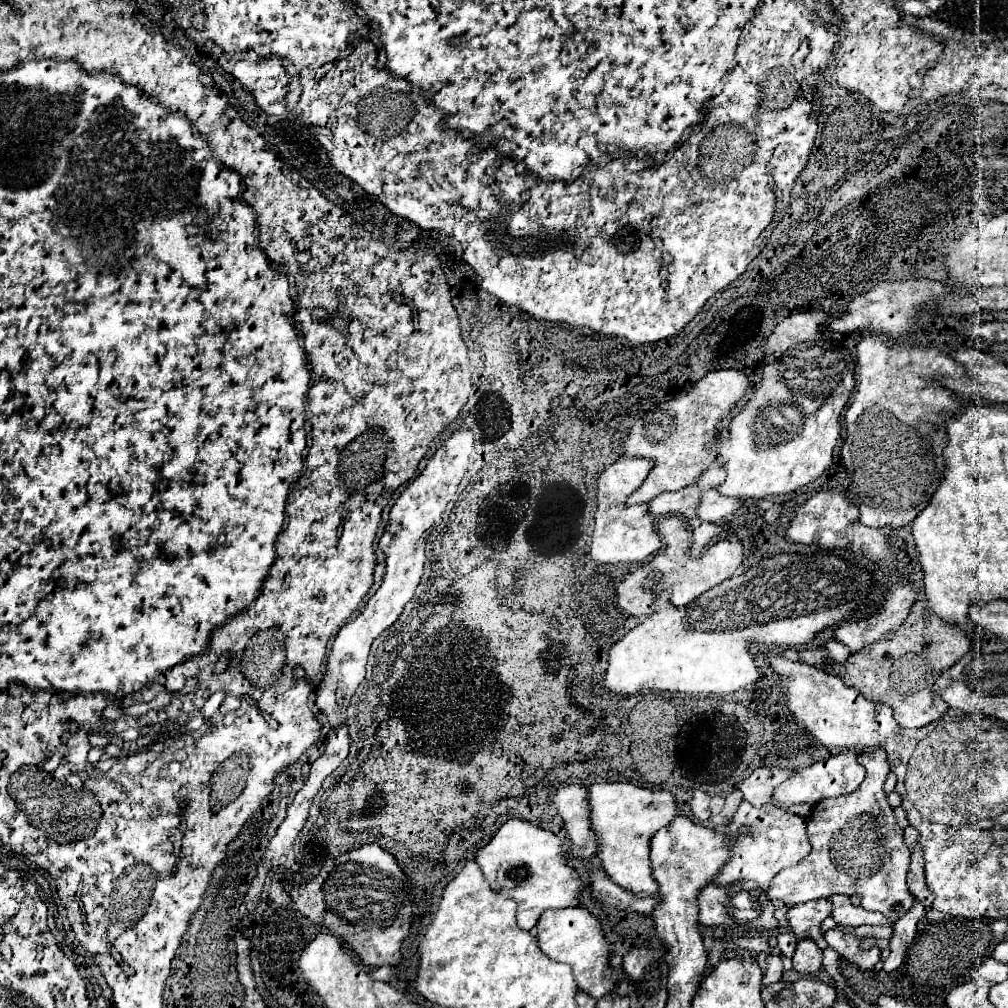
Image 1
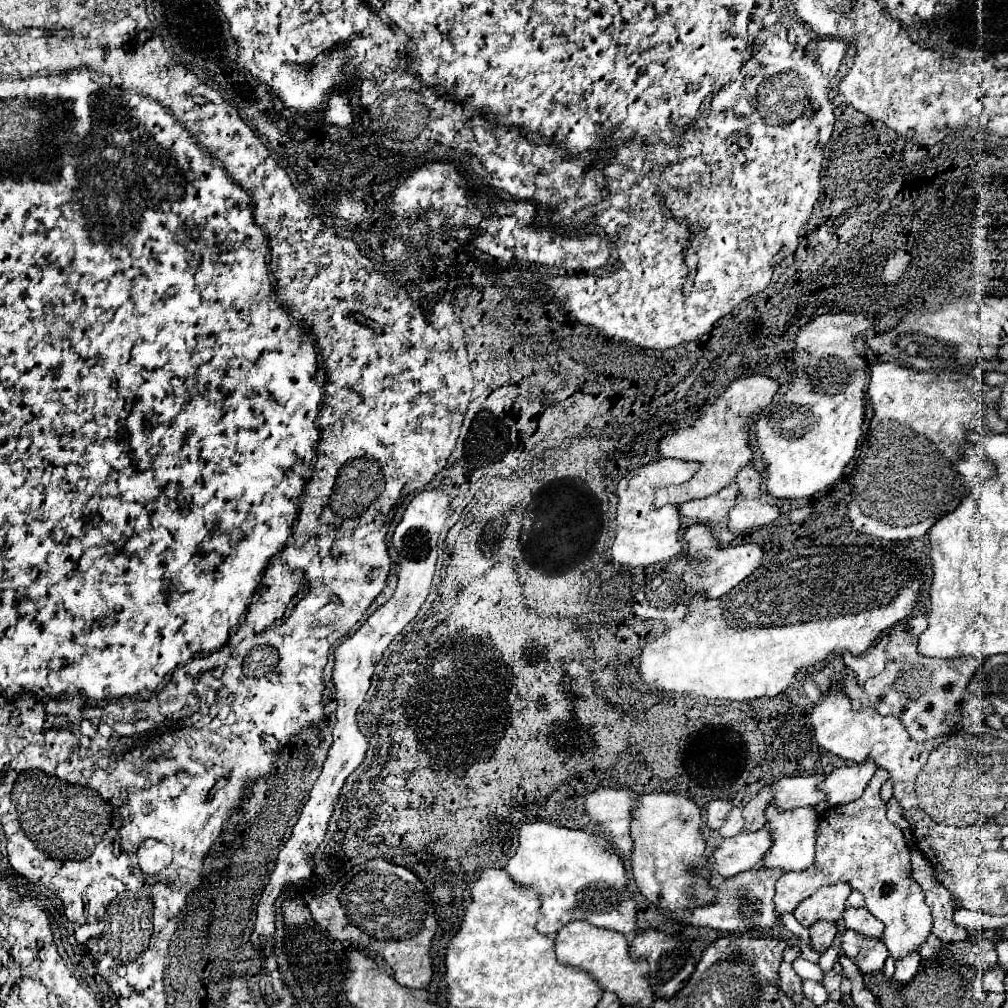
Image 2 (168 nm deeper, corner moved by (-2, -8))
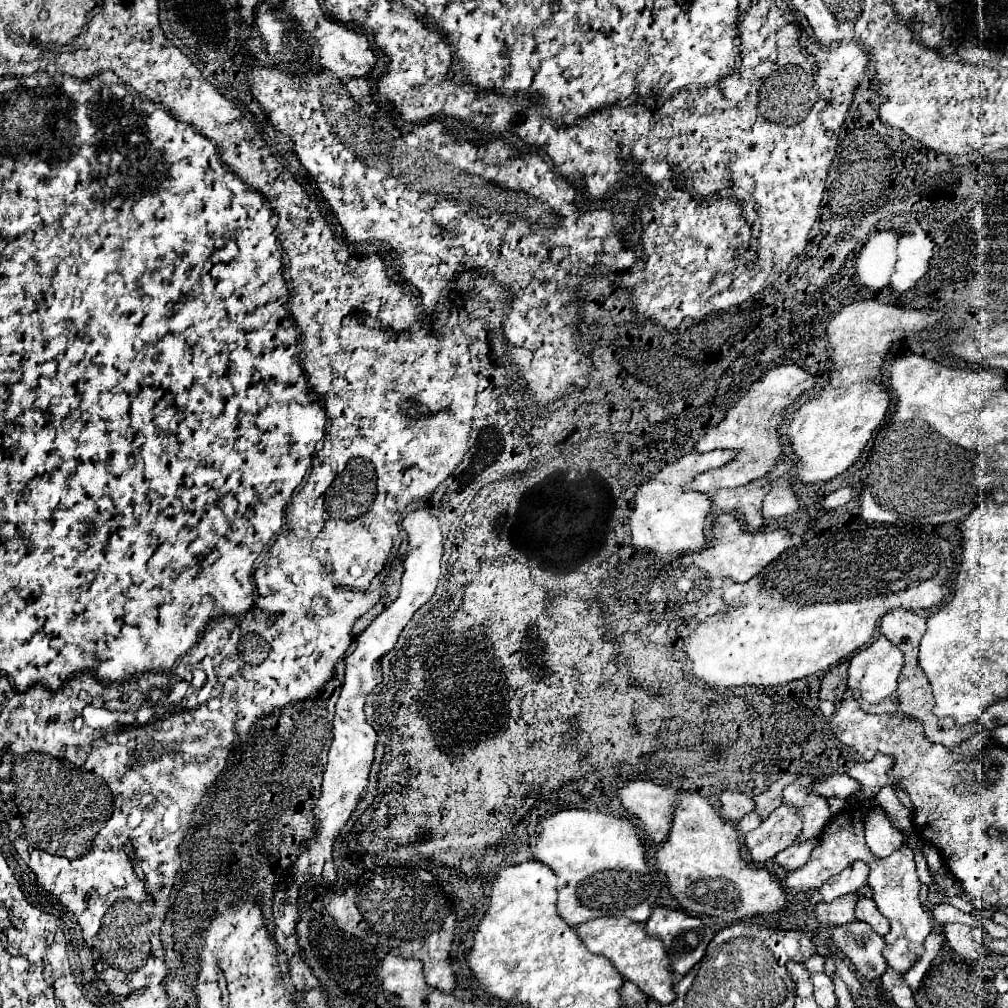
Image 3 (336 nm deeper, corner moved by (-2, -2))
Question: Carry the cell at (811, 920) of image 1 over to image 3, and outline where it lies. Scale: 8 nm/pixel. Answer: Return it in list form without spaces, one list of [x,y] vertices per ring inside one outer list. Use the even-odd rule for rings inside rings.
[[[854,861],[854,865],[846,867],[844,871],[840,871],[838,875],[830,877],[822,887],[820,887],[820,895],[824,897],[824,901],[834,901],[836,897],[848,895],[858,891],[868,877],[868,865],[864,861]]]

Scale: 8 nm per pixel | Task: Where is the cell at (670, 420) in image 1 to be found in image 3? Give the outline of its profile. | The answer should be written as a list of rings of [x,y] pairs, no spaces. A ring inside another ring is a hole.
[[[780,365],[766,371],[756,383],[748,387],[748,391],[734,403],[734,407],[728,409],[724,421],[718,423],[716,427],[710,427],[708,433],[696,443],[696,451],[738,449],[738,457],[720,469],[698,475],[690,485],[686,485],[686,489],[712,495],[718,489],[740,487],[768,475],[782,459],[780,425],[786,407],[790,407],[802,393],[812,391],[816,387],[816,381],[818,381],[816,375],[798,365]]]

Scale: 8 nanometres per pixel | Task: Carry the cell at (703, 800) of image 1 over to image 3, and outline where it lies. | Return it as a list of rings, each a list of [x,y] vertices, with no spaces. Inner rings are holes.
[[[724,791],[720,797],[720,813],[728,821],[740,821],[744,815],[752,813],[756,809],[756,803],[744,795],[744,793],[734,793],[734,791]]]

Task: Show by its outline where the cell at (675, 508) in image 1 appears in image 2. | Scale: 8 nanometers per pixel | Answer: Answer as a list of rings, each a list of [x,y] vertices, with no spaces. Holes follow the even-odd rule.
[[[732,483],[730,487],[724,487],[722,491],[710,495],[710,497],[680,503],[678,509],[680,509],[682,517],[686,517],[694,523],[702,523],[702,525],[712,527],[720,543],[724,543],[724,541],[728,543],[728,539],[726,539],[728,529],[724,527],[724,523],[726,523],[726,515],[730,511],[730,507],[734,505],[736,495],[738,495],[738,489]]]

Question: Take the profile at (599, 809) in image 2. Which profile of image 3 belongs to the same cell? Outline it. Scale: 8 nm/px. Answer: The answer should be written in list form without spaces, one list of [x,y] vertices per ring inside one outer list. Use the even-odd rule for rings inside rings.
[[[630,781],[618,791],[618,797],[626,811],[638,819],[638,825],[644,825],[646,837],[662,843],[666,841],[672,825],[678,793],[682,791],[660,787],[652,781]]]

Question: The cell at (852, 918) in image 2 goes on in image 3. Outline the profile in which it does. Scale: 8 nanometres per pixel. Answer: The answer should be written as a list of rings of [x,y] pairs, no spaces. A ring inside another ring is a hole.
[[[860,897],[858,905],[856,905],[856,919],[866,921],[880,935],[886,935],[890,931],[888,919],[878,911],[878,907],[874,905],[874,901],[868,899],[868,897]]]

